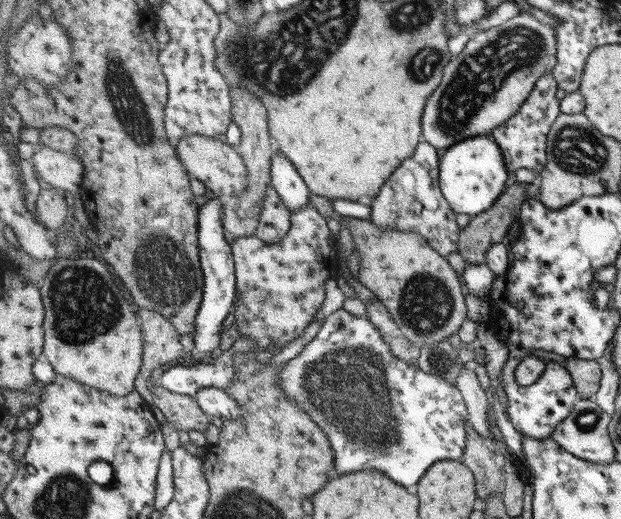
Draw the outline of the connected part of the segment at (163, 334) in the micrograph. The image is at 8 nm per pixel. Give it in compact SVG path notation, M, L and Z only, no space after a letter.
M139 309L145 334L145 366L137 379L137 390L153 403L155 394L149 390L149 380L153 372L169 362L175 362L183 354L181 335L176 325L167 317L153 310Z

